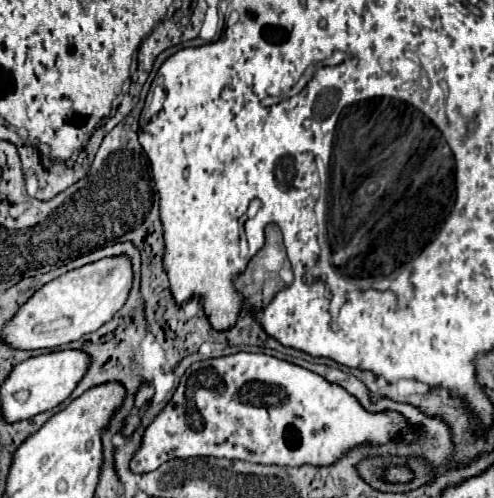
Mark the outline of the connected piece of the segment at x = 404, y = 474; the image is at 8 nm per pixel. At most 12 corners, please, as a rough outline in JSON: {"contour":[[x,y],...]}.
{"contour":[[391,467],[385,473],[387,481],[409,481],[409,469]]}

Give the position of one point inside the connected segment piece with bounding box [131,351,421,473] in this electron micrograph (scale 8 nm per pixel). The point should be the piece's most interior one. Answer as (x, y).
(250, 406)

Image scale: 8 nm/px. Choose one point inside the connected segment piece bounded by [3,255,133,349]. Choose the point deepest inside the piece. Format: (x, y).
(79, 302)

